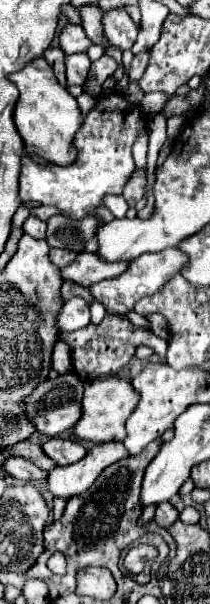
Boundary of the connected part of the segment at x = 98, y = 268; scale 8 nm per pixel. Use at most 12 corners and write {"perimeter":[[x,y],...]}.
{"perimeter":[[83,251],[61,269],[65,281],[91,287],[121,275],[125,261],[105,263]]}

